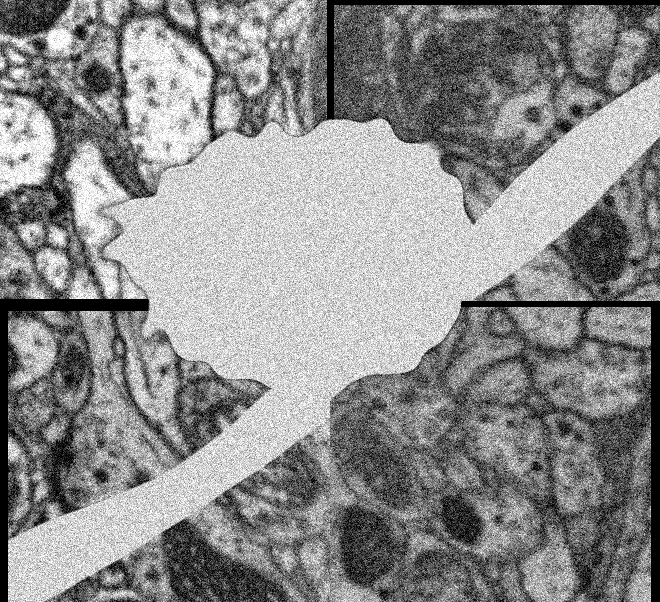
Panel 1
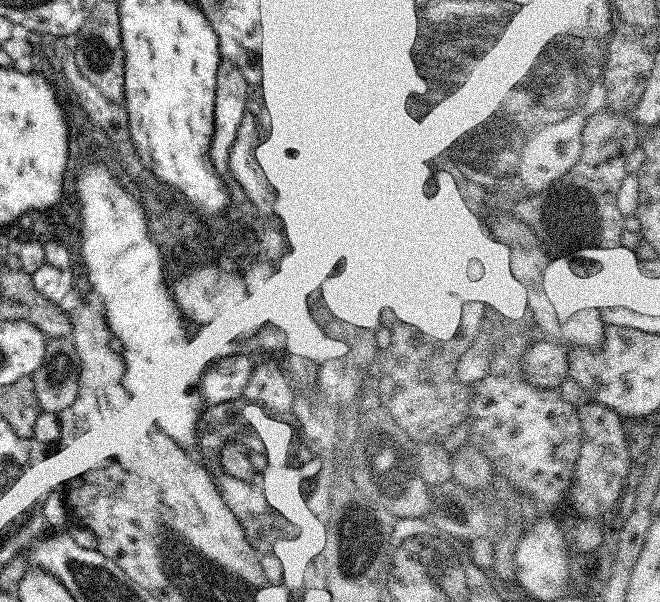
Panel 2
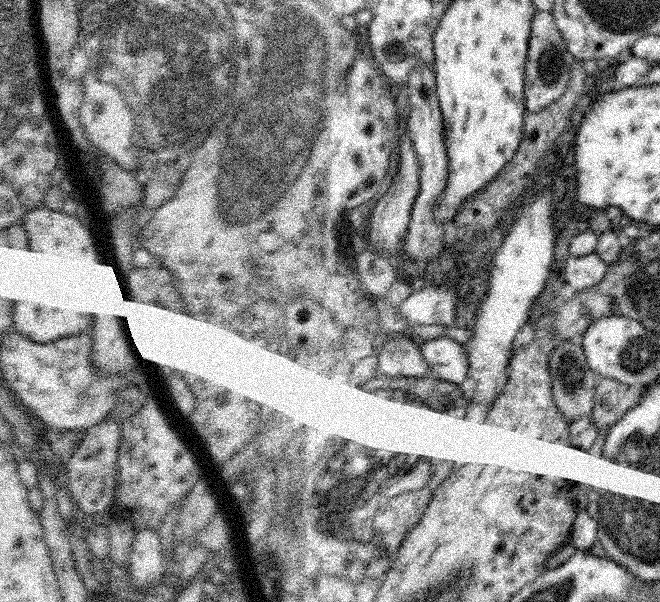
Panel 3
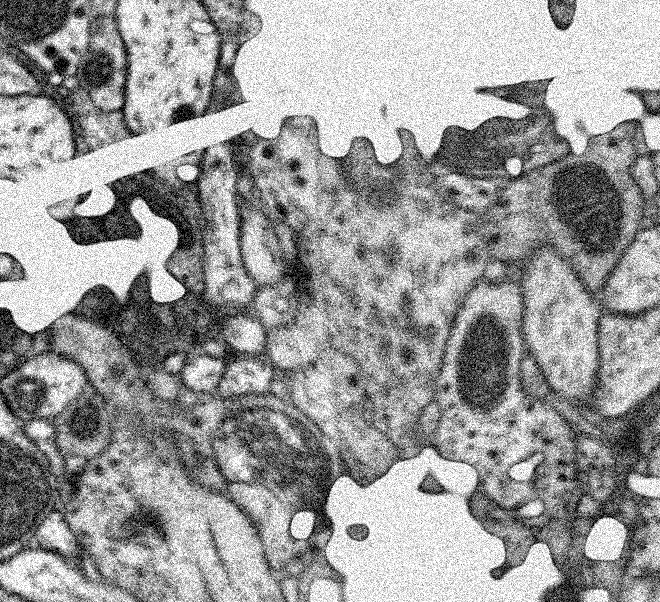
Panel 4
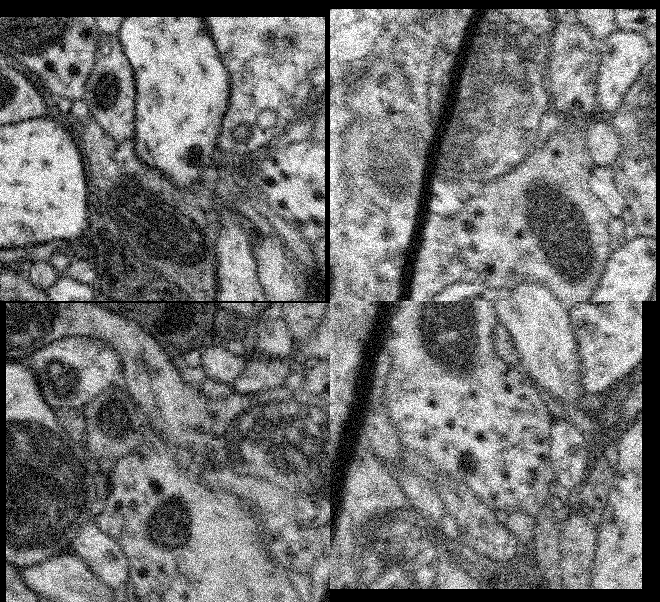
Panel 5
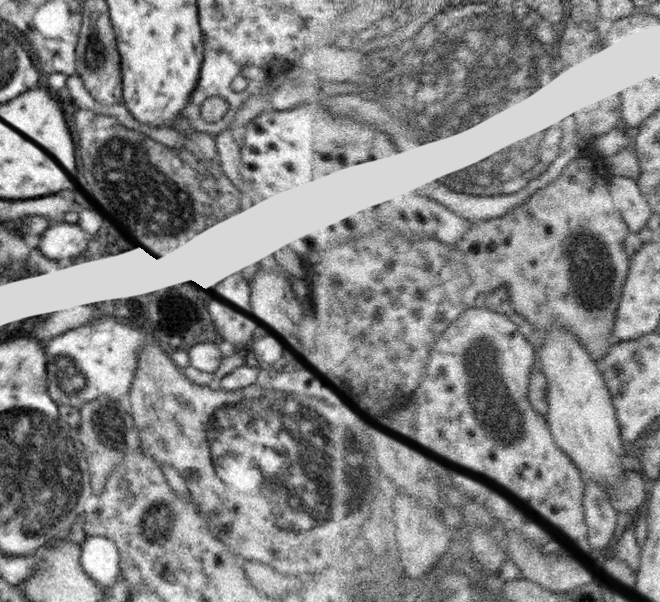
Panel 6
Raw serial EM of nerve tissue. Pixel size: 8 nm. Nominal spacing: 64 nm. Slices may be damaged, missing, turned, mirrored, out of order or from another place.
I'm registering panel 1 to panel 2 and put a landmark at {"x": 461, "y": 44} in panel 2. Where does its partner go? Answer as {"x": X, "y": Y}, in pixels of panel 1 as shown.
{"x": 465, "y": 49}

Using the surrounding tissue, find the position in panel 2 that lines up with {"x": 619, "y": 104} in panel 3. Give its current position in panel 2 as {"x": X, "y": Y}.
{"x": 26, "y": 86}

